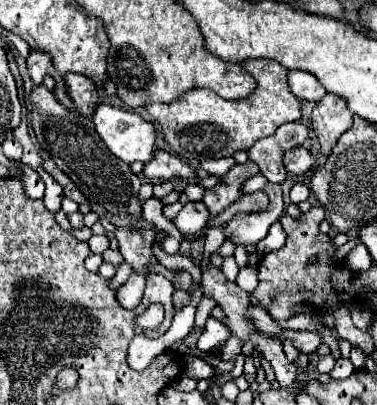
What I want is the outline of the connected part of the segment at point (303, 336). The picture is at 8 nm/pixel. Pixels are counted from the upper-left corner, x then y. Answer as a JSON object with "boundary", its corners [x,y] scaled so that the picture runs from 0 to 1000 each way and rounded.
{"boundary":[[[761,817],[761,827],[740,827],[729,837],[740,842],[772,837],[782,857],[793,857],[804,872],[836,872],[857,852],[857,837],[841,822],[820,822],[820,817]]]}

